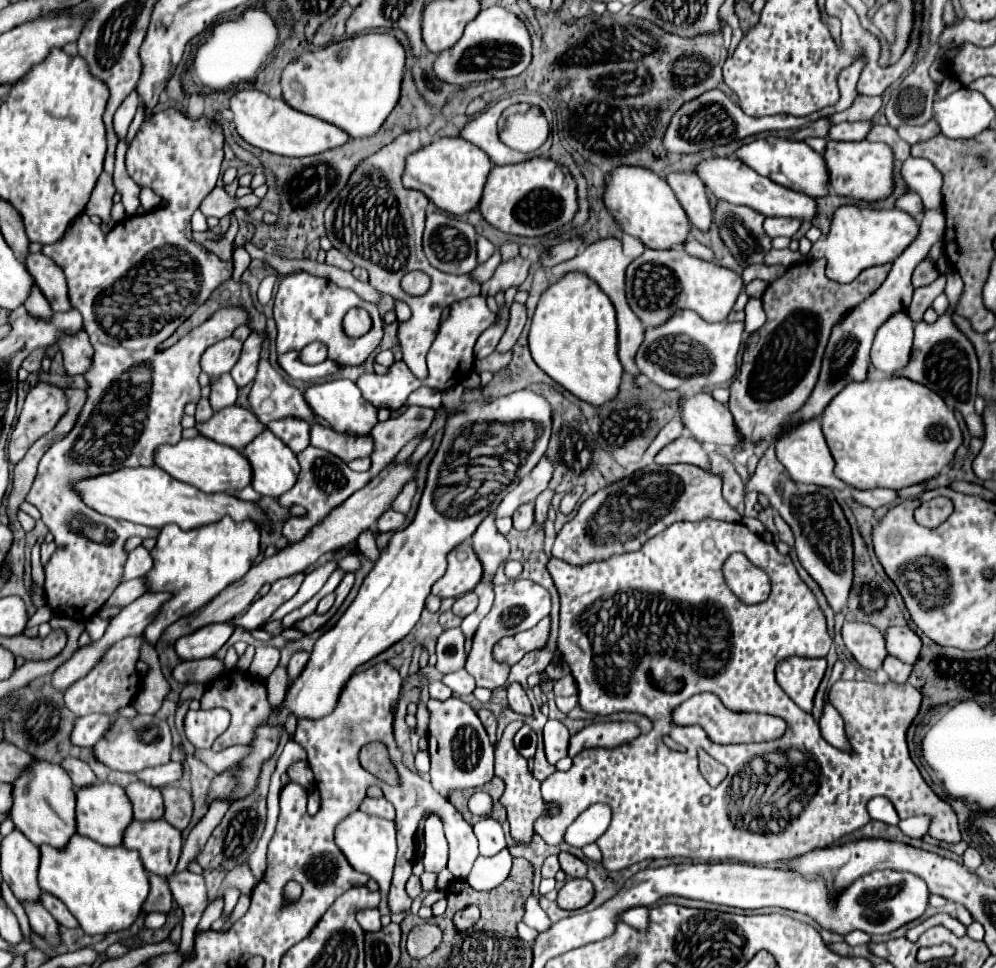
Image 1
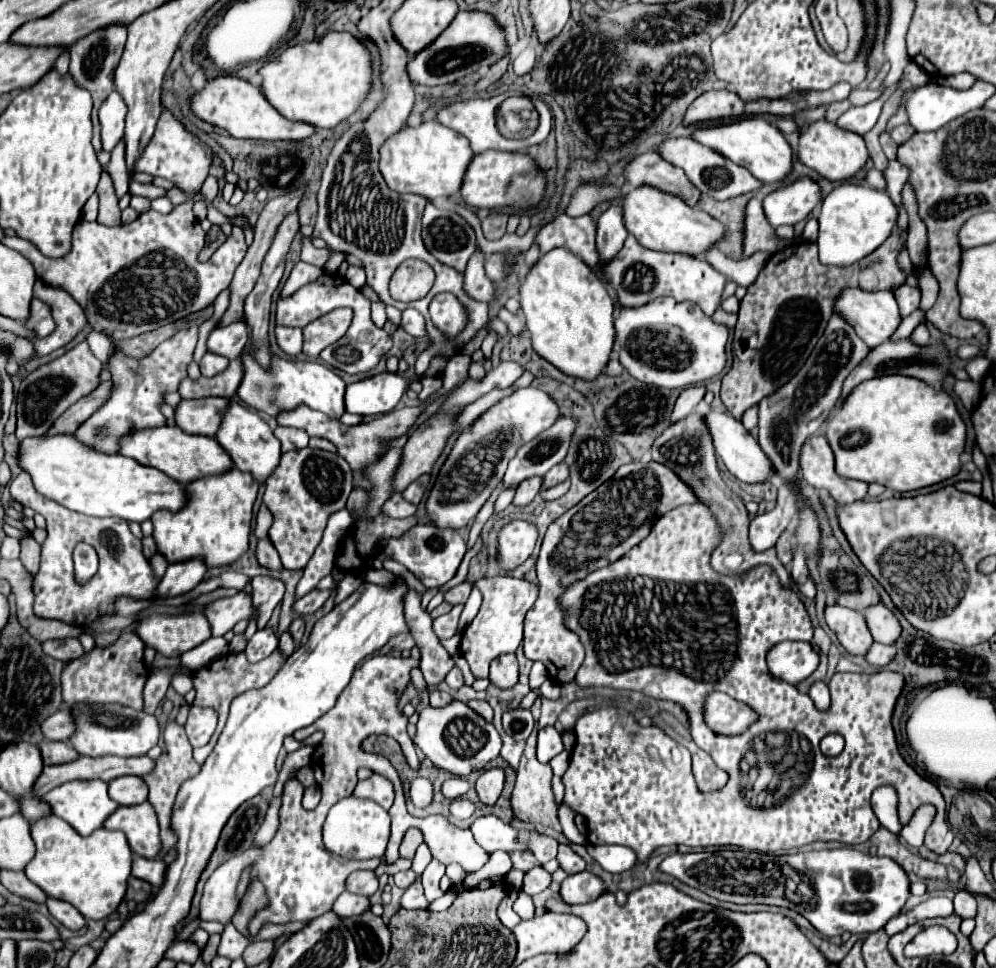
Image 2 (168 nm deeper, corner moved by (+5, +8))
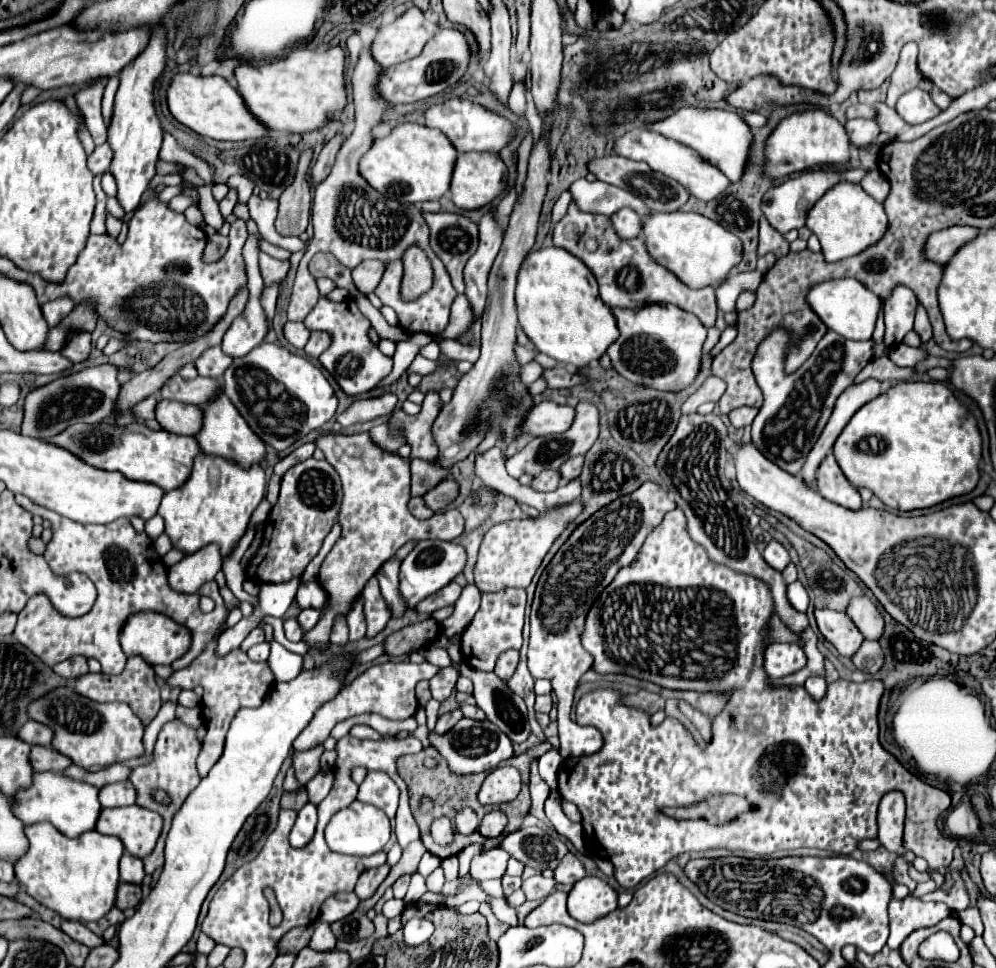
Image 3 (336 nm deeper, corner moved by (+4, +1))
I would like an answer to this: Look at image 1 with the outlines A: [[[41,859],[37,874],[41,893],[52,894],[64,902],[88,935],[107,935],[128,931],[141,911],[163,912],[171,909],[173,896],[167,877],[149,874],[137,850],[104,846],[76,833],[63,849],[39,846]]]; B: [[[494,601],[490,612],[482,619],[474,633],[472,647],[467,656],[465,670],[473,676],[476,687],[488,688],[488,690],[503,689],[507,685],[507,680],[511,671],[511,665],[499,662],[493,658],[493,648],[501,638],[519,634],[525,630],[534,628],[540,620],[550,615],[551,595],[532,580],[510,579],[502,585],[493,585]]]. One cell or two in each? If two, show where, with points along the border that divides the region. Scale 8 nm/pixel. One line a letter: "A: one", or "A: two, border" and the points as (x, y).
A: two, border (149, 874), (149, 888), (141, 906), (142, 910)
B: one

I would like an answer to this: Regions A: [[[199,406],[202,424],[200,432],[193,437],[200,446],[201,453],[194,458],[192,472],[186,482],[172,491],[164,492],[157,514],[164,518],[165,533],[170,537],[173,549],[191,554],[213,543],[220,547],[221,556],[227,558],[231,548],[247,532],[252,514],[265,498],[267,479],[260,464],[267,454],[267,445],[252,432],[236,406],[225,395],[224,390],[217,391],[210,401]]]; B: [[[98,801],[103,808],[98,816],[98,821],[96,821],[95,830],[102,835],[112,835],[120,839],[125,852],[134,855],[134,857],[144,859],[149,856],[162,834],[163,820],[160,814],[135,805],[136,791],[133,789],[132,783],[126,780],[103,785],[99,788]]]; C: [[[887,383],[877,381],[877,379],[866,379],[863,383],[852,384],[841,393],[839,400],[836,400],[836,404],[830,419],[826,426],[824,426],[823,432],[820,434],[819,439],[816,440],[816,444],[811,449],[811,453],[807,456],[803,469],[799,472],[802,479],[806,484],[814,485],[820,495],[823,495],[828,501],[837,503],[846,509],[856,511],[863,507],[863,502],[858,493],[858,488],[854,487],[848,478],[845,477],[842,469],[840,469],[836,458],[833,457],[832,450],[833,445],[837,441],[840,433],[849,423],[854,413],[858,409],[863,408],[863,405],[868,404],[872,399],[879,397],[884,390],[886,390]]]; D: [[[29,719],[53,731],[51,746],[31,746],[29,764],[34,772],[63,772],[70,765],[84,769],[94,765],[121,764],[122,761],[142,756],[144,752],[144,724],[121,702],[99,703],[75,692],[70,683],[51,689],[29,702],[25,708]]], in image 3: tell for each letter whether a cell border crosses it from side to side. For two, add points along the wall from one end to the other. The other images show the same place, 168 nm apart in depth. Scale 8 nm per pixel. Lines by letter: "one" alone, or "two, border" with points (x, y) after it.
A: two, border (201, 452), (221, 456), (244, 467), (248, 467), (256, 462), (259, 464)
B: two, border (134, 804), (118, 806), (103, 808)
C: two, border (831, 453), (817, 467), (814, 476), (815, 482)
D: two, border (51, 746), (52, 749), (61, 752), (73, 763)

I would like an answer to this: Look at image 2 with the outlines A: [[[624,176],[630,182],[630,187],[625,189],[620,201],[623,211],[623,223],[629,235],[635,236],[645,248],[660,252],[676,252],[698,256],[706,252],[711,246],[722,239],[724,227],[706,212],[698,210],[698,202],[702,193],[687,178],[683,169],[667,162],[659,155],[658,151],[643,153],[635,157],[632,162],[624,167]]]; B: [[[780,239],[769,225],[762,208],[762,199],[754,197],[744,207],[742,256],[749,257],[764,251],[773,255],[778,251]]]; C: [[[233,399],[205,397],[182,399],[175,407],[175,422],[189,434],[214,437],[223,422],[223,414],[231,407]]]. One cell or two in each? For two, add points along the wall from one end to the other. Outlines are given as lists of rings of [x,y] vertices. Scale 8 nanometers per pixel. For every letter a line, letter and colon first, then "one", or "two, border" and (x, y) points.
A: two, border (630, 187), (645, 183), (654, 185), (669, 193), (678, 195), (687, 204), (695, 207)
B: one
C: one

